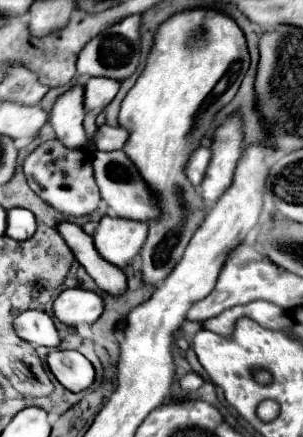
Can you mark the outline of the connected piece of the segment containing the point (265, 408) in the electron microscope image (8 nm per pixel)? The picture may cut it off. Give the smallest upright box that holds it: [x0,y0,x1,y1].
[257,400,279,420]

